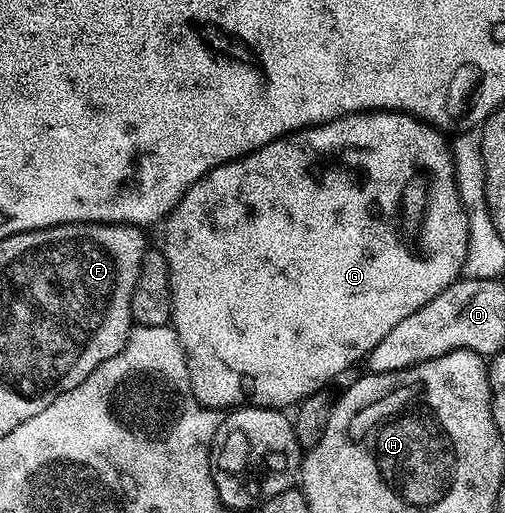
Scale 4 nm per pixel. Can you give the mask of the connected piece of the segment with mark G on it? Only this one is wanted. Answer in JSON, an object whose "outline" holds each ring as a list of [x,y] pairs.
{"outline":[[[396,111],[348,113],[346,117],[337,117],[333,121],[324,121],[321,125],[315,125],[307,129],[298,129],[295,133],[290,133],[275,139],[271,143],[267,143],[263,147],[259,147],[254,153],[249,153],[245,157],[237,157],[233,161],[228,161],[219,167],[215,167],[210,173],[200,177],[183,195],[183,199],[179,199],[179,203],[173,208],[173,212],[169,214],[164,222],[163,228],[165,228],[163,252],[169,264],[170,289],[173,292],[171,324],[181,340],[181,346],[189,364],[191,387],[195,391],[197,401],[200,405],[206,405],[207,408],[218,411],[229,411],[234,407],[248,406],[250,403],[254,406],[265,406],[268,409],[285,411],[288,410],[288,405],[290,407],[296,406],[304,401],[305,398],[322,392],[326,388],[324,385],[328,381],[335,380],[344,369],[351,368],[356,361],[357,364],[364,362],[365,356],[375,347],[375,343],[379,343],[379,339],[383,339],[383,335],[387,335],[387,331],[393,330],[398,323],[403,323],[403,319],[407,319],[407,315],[415,315],[415,311],[419,311],[419,307],[431,303],[431,299],[435,299],[435,295],[439,295],[448,285],[452,285],[454,281],[458,280],[465,268],[465,257],[469,247],[469,216],[465,213],[465,207],[457,190],[450,138],[442,130],[438,129],[436,125],[430,124],[420,117],[415,117],[411,113],[399,113]]]}

